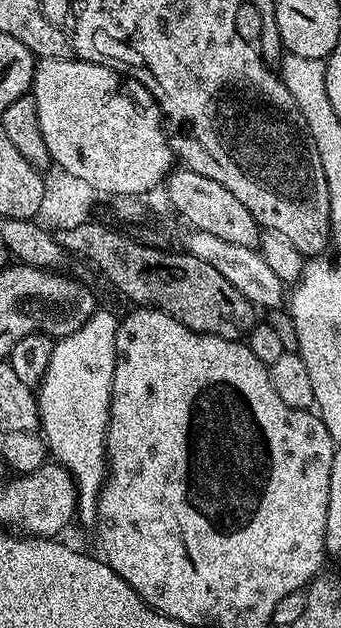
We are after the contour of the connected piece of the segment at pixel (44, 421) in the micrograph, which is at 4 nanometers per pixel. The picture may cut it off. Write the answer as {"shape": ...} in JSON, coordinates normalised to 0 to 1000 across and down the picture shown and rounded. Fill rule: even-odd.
{"shape":[[[287,494],[270,506],[232,525],[202,535],[176,537],[155,549],[150,583],[138,583],[138,596],[120,605],[106,626],[109,651],[120,654],[120,686],[132,689],[132,704],[152,731],[182,739],[214,756],[226,769],[229,823],[270,830],[284,818],[284,790],[308,769],[314,740],[308,736],[308,693],[320,670],[320,642],[326,640],[326,615],[343,581],[337,538],[343,537],[346,498]]]}

